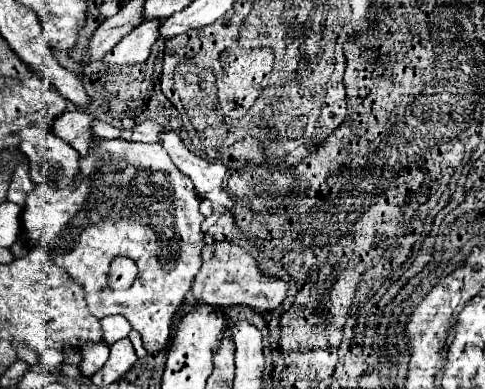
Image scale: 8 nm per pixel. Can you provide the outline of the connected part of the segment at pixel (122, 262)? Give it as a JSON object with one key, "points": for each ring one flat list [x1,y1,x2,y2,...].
{"points":[[116,256,110,262,110,270,108,270,108,286,114,288,128,288,132,286,134,278,136,278,136,262,132,258,126,256]]}

